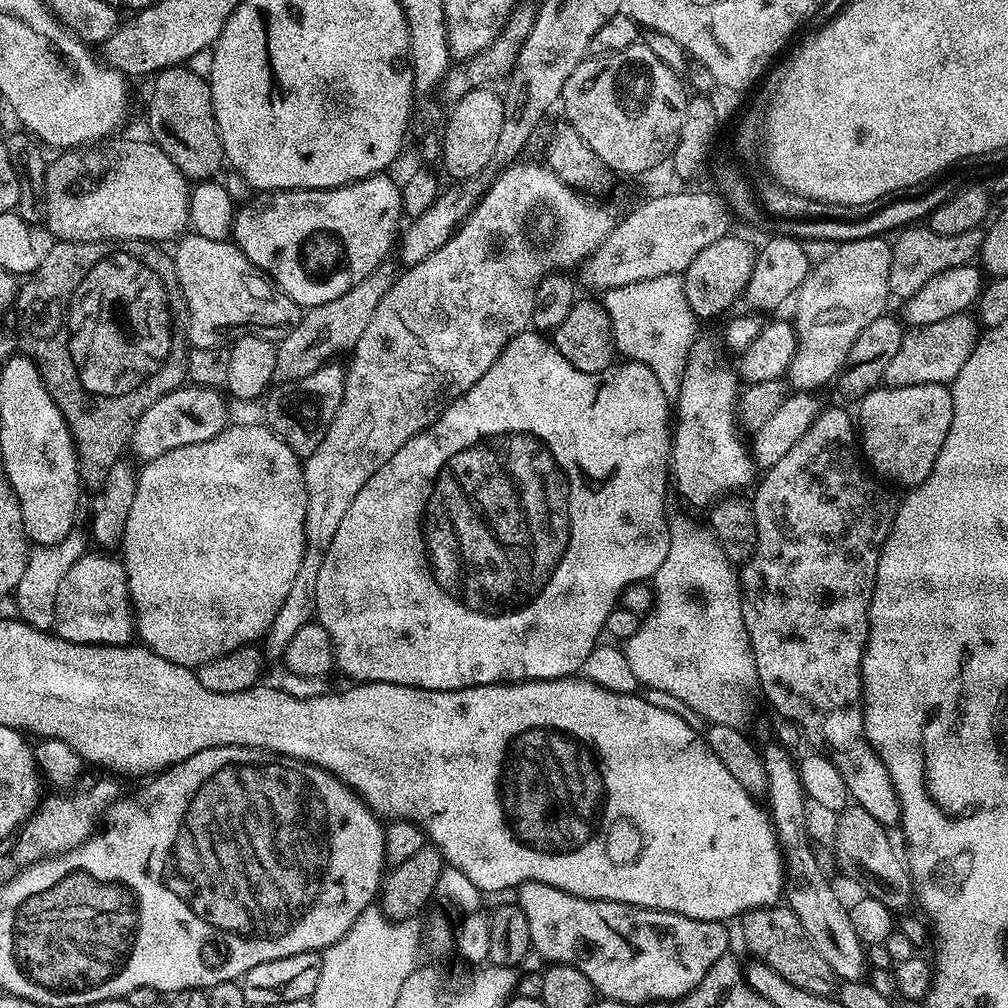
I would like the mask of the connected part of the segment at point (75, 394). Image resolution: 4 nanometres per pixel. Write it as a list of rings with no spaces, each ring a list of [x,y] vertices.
[[[66,240],[63,242],[53,243],[53,248],[49,252],[45,251],[43,253],[40,266],[36,269],[34,275],[31,278],[25,279],[23,281],[22,287],[19,289],[18,295],[14,301],[15,311],[20,311],[20,344],[22,347],[23,355],[28,356],[36,364],[37,370],[40,372],[40,377],[44,379],[44,385],[46,390],[52,395],[52,401],[58,406],[58,410],[62,414],[62,418],[66,423],[68,423],[68,429],[72,435],[72,442],[76,446],[76,459],[80,465],[80,483],[85,489],[89,488],[89,493],[95,494],[99,492],[102,482],[106,482],[106,474],[108,473],[108,468],[114,466],[121,459],[120,456],[129,447],[130,441],[132,439],[132,431],[134,426],[138,422],[138,418],[142,418],[142,414],[146,414],[146,410],[150,410],[150,406],[154,406],[154,402],[158,402],[158,398],[162,398],[166,394],[170,394],[174,389],[181,387],[185,383],[188,374],[188,357],[186,355],[186,340],[183,335],[180,336],[178,333],[172,329],[172,312],[168,309],[168,292],[164,289],[164,284],[160,281],[160,276],[147,264],[144,260],[139,260],[132,252],[127,252],[127,247],[117,246],[112,242],[101,242],[98,244],[79,244],[73,240]]]

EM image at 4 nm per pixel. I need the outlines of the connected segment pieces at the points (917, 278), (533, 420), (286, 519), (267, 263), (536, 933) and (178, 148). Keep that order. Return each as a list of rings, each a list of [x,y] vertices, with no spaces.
[[[909,226],[891,241],[892,257],[890,258],[890,278],[888,279],[889,297],[897,301],[909,300],[934,274],[942,270],[954,270],[954,266],[971,264],[979,257],[980,247],[984,241],[985,229],[966,230],[966,234],[938,234],[927,226]]]
[[[525,330],[525,331],[523,331],[523,332],[519,332],[519,334],[517,334],[517,335],[516,335],[516,337],[514,337],[514,338],[513,338],[513,340],[510,340],[510,341],[509,341],[509,342],[508,342],[508,344],[507,344],[507,346],[505,346],[505,348],[504,348],[504,349],[503,349],[503,350],[502,350],[502,354],[498,354],[498,358],[497,358],[497,359],[496,359],[496,361],[495,361],[495,362],[494,362],[494,366],[490,366],[490,370],[486,370],[486,374],[482,374],[482,378],[478,378],[478,382],[474,382],[474,386],[470,386],[470,390],[466,390],[466,394],[462,394],[462,395],[461,395],[461,396],[460,396],[460,397],[458,397],[458,399],[457,399],[457,400],[456,400],[456,401],[455,401],[455,402],[453,402],[453,404],[450,404],[450,405],[448,405],[448,409],[447,409],[447,410],[445,410],[445,412],[443,412],[443,414],[441,414],[441,415],[440,415],[440,416],[439,416],[439,417],[438,417],[438,419],[437,419],[437,420],[436,420],[436,421],[434,421],[434,423],[433,423],[433,424],[432,424],[432,425],[431,425],[431,426],[430,426],[430,427],[428,427],[428,428],[427,428],[427,429],[426,429],[426,430],[422,430],[422,431],[421,431],[421,432],[420,432],[420,433],[419,433],[419,434],[418,434],[418,435],[416,435],[416,436],[412,436],[412,437],[411,437],[411,438],[410,438],[410,439],[409,439],[409,440],[408,440],[408,441],[407,441],[407,442],[406,442],[406,446],[402,446],[402,450],[398,450],[398,454],[394,454],[394,458],[390,458],[390,462],[386,462],[386,466],[382,466],[382,467],[381,467],[381,468],[379,468],[379,469],[378,469],[378,470],[377,470],[377,471],[376,471],[376,473],[375,473],[375,474],[374,474],[374,478],[370,478],[370,482],[366,482],[366,486],[362,486],[362,490],[358,490],[358,494],[357,494],[357,496],[356,496],[356,497],[354,497],[354,503],[353,503],[353,504],[352,504],[352,505],[351,505],[351,506],[350,506],[350,510],[346,510],[346,515],[345,515],[345,516],[344,516],[344,517],[342,517],[342,523],[341,523],[341,524],[339,524],[339,525],[338,525],[338,530],[337,530],[337,532],[336,532],[336,533],[335,533],[335,534],[334,534],[334,542],[330,542],[330,550],[326,550],[326,551],[325,551],[325,552],[324,552],[324,561],[323,561],[323,562],[322,562],[322,570],[321,570],[321,571],[320,571],[320,573],[318,573],[318,594],[317,594],[317,595],[316,595],[316,614],[315,614],[315,619],[316,619],[316,620],[317,620],[317,621],[318,621],[318,622],[319,622],[319,623],[320,623],[320,624],[321,624],[321,625],[322,625],[322,627],[323,627],[323,628],[324,628],[324,629],[325,629],[325,630],[326,630],[326,634],[327,634],[327,635],[328,635],[328,638],[329,638],[329,640],[330,640],[330,642],[331,642],[331,643],[332,643],[332,659],[333,659],[333,661],[334,661],[334,668],[335,668],[335,671],[336,671],[336,672],[337,672],[337,673],[338,673],[338,672],[339,672],[339,671],[340,671],[340,672],[341,672],[341,674],[342,674],[342,675],[344,675],[344,676],[349,676],[349,678],[350,678],[350,679],[349,679],[349,681],[352,681],[352,682],[363,682],[363,683],[365,683],[365,684],[377,684],[377,683],[378,683],[378,682],[386,682],[386,683],[387,683],[387,684],[397,684],[397,685],[398,685],[398,686],[410,686],[410,687],[411,687],[411,688],[425,688],[425,689],[426,689],[426,690],[438,690],[438,691],[439,691],[439,692],[449,692],[449,691],[450,691],[450,690],[458,690],[458,689],[459,689],[459,688],[473,688],[473,687],[474,687],[474,686],[478,686],[478,685],[479,685],[479,684],[502,684],[502,683],[505,683],[505,682],[523,682],[523,681],[526,681],[526,680],[561,680],[561,678],[562,678],[562,677],[564,677],[564,676],[574,676],[574,675],[577,675],[577,673],[579,673],[579,672],[580,672],[580,671],[581,671],[581,669],[583,669],[583,666],[584,666],[584,663],[585,663],[585,662],[586,662],[586,658],[590,658],[590,650],[594,650],[594,649],[595,649],[595,648],[596,648],[596,645],[597,645],[597,643],[598,643],[598,641],[599,641],[599,640],[600,640],[600,639],[601,639],[601,636],[602,636],[602,633],[603,633],[603,632],[604,632],[604,627],[605,627],[605,626],[606,626],[606,618],[607,618],[607,617],[608,617],[608,615],[610,615],[610,614],[611,614],[611,612],[612,612],[612,610],[613,610],[613,608],[615,608],[615,607],[617,607],[617,604],[618,604],[618,601],[619,601],[619,599],[620,599],[620,596],[621,596],[621,595],[622,595],[622,594],[623,594],[623,593],[624,593],[624,591],[625,591],[625,590],[626,590],[626,586],[630,586],[630,585],[631,585],[631,584],[638,584],[638,583],[641,583],[641,582],[648,582],[648,581],[651,581],[651,580],[652,580],[652,579],[653,579],[653,577],[655,577],[655,574],[656,574],[656,571],[657,571],[657,570],[658,570],[658,566],[662,566],[662,562],[666,562],[666,550],[670,550],[670,534],[671,534],[671,533],[672,533],[672,530],[671,530],[671,527],[670,527],[670,516],[667,516],[667,514],[666,514],[666,513],[664,513],[664,503],[666,503],[666,502],[667,502],[667,500],[668,500],[668,484],[669,484],[669,488],[670,488],[670,461],[671,461],[671,459],[672,459],[672,438],[673,438],[673,435],[674,435],[674,428],[673,428],[673,425],[672,425],[672,424],[671,424],[671,423],[670,423],[670,406],[669,406],[669,410],[668,410],[668,404],[670,404],[670,397],[668,397],[668,396],[667,396],[667,394],[665,394],[665,392],[664,392],[664,391],[663,391],[663,390],[662,390],[662,386],[658,386],[658,378],[654,378],[654,370],[650,370],[650,366],[646,366],[646,365],[645,365],[645,364],[639,364],[639,362],[638,362],[638,361],[637,361],[637,360],[628,360],[628,361],[627,361],[627,362],[616,362],[616,363],[613,363],[613,365],[612,365],[612,367],[611,367],[611,368],[603,368],[603,370],[601,370],[601,372],[583,372],[583,371],[582,371],[582,370],[578,370],[578,369],[577,369],[577,368],[575,368],[575,367],[574,367],[574,366],[570,366],[570,362],[566,362],[566,358],[562,358],[562,354],[561,354],[561,353],[560,353],[560,352],[559,352],[559,351],[558,351],[558,349],[556,349],[556,345],[555,345],[555,344],[553,344],[553,343],[552,343],[552,341],[551,341],[551,339],[549,339],[549,337],[548,337],[548,336],[547,336],[547,335],[544,335],[544,334],[541,334],[541,333],[540,333],[540,332],[539,332],[539,331],[536,331],[536,330]]]
[[[263,423],[235,424],[223,428],[217,436],[206,442],[178,446],[178,450],[162,454],[162,458],[147,461],[141,467],[144,469],[139,469],[134,503],[130,505],[130,515],[126,517],[122,563],[128,579],[128,599],[134,613],[135,635],[142,641],[143,647],[166,658],[166,662],[174,662],[193,670],[234,650],[255,645],[267,637],[272,623],[276,621],[278,610],[282,610],[282,601],[290,591],[290,585],[294,583],[294,574],[298,574],[298,565],[302,563],[304,553],[306,486],[301,457],[296,456],[294,450],[290,450],[290,446],[286,446],[286,442],[282,442]]]
[[[377,174],[352,184],[343,184],[341,188],[264,192],[251,201],[250,207],[244,206],[237,211],[232,236],[254,266],[271,277],[301,309],[307,310],[334,302],[334,298],[342,298],[346,290],[358,286],[358,282],[389,259],[388,251],[391,248],[393,251],[402,228],[403,211],[400,184],[392,181],[388,174]]]
[[[526,882],[525,884],[521,884],[519,888],[515,889],[514,900],[515,903],[519,904],[522,914],[526,914],[526,922],[530,922],[532,950],[540,954],[542,959],[549,965],[569,964],[578,970],[582,970],[582,974],[586,974],[586,978],[592,983],[593,989],[603,999],[617,1000],[625,1006],[632,1006],[632,1004],[652,1004],[652,1006],[656,1006],[659,1005],[661,1000],[679,1000],[681,996],[685,996],[687,992],[694,990],[698,986],[698,982],[702,982],[702,978],[706,978],[710,966],[714,966],[714,962],[718,962],[718,958],[722,958],[729,951],[729,925],[719,920],[686,918],[682,914],[636,908],[632,904],[610,902],[609,900],[587,900],[586,898],[578,898],[574,894],[566,894],[554,886],[546,886],[546,882]]]
[[[186,66],[165,68],[155,73],[152,97],[148,100],[150,139],[192,182],[208,182],[220,167],[225,167],[224,147],[214,118],[214,106],[207,79],[198,77]]]

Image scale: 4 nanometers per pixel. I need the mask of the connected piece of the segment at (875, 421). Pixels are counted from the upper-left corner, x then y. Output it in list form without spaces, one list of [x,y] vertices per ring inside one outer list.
[[[915,384],[901,388],[881,386],[859,397],[858,404],[858,443],[871,471],[885,481],[901,484],[904,490],[924,484],[930,470],[934,470],[934,462],[938,458],[938,450],[942,450],[942,442],[946,442],[946,434],[950,434],[950,422],[954,418],[951,387],[942,384]]]

